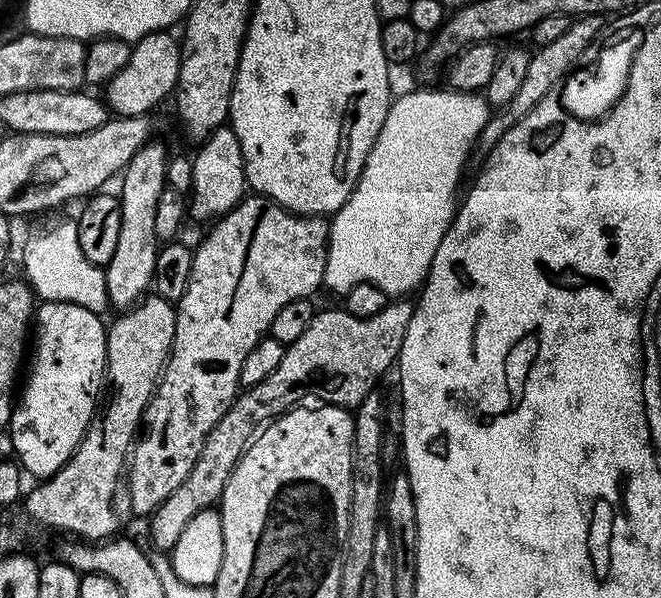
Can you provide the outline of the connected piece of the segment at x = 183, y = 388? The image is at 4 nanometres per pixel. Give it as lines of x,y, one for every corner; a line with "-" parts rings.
248,194
235,208
219,217
209,228
212,229
205,234
204,241
198,246
195,245
192,253
189,282
179,303
175,305
176,329
174,330
172,355
168,357
164,371
160,374
160,383
156,385
156,391
152,393
152,401
148,403
148,409
144,412
142,431
130,453
130,467
126,472
128,504
144,518
151,517
156,508
162,506
162,502
166,502
166,498
170,498
170,494
174,494
174,490
178,490
178,486
182,486
182,478
186,478
186,474
190,474
190,470
194,470
194,462
198,462
198,454
202,454
202,446
206,442
206,438
214,430
214,426
218,426
218,422
241,391
240,375
242,374
242,362
246,362
246,354
250,354
250,350
254,350
254,346
258,346
258,342
268,335
270,326
274,322
275,316
278,315
278,310
282,310
282,306
286,306
289,302
311,297
313,295
311,292
321,291
324,282
326,258
328,257
329,225
319,216
297,216
295,212
288,212
267,196

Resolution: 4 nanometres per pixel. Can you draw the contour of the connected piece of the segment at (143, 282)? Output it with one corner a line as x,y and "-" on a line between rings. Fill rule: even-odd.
143,144
130,158
119,177
120,209
122,226
118,229
118,247
114,258
104,268
109,305
116,310
127,310
137,303
153,287
155,260
158,251
158,237
154,230
154,217
158,210
158,198
162,198
168,184
168,161
170,152
160,144

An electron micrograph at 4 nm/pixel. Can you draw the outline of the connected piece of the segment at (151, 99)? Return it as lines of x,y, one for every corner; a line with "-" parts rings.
171,31
152,32
132,44
132,53
130,62
114,74
114,78
108,81
106,85
106,103
116,116
148,116
151,108
156,108
164,99
171,97
176,90
178,82
178,70
180,69
180,40
172,37

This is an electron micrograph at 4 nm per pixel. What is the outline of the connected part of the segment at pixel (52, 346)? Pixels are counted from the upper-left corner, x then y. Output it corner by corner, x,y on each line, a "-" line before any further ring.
50,300
41,303
34,312
34,340
36,336
36,357
32,360
32,373
28,376
28,381
24,384
24,393
19,393
18,399
15,401
12,409
12,418
8,422
7,431
12,434
12,441
14,442
14,456
18,461
21,469
29,477
36,476
35,478
47,478
64,467
64,464
74,454
74,450
82,442
82,438
88,429
88,423
92,421
93,416
97,415
98,404
96,408
96,395
100,392
100,384
102,388
102,381
106,376
106,365
108,362
108,334
106,331
105,321
100,321
101,317
95,312
86,310
77,304
70,302
58,302
57,300

